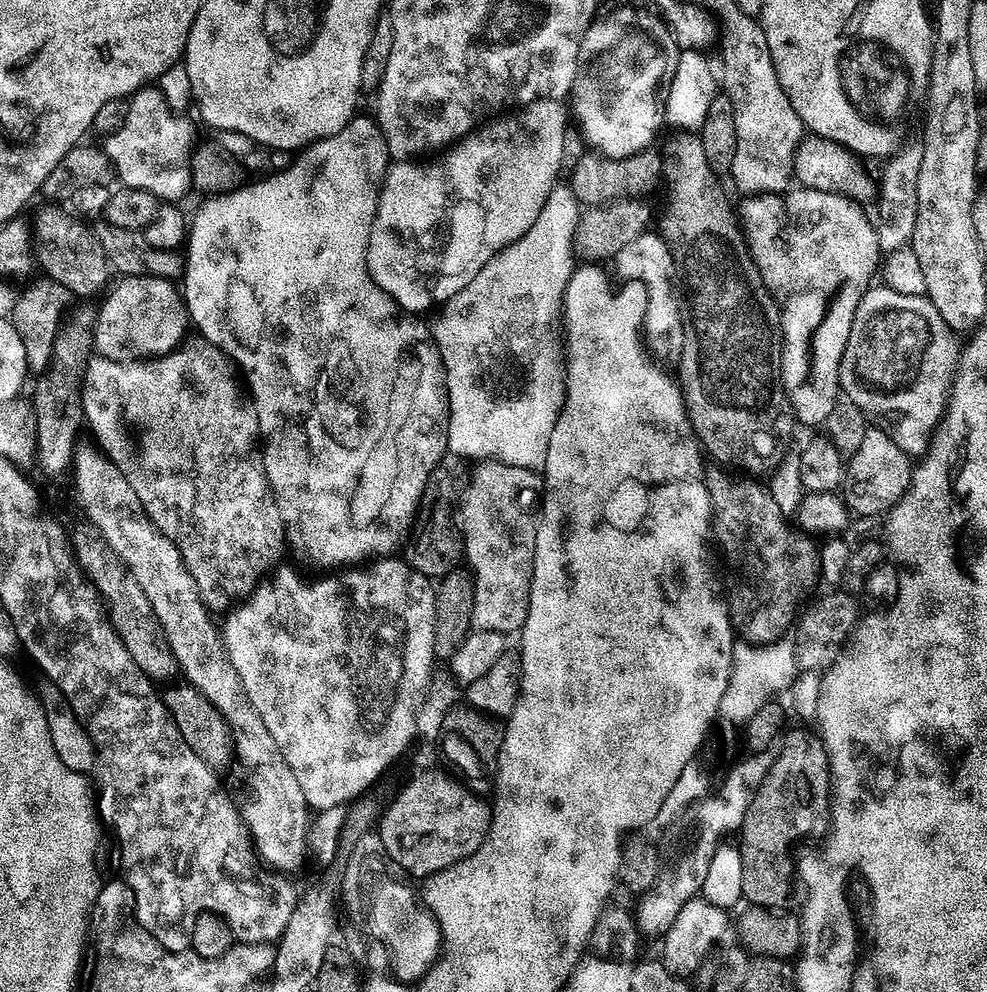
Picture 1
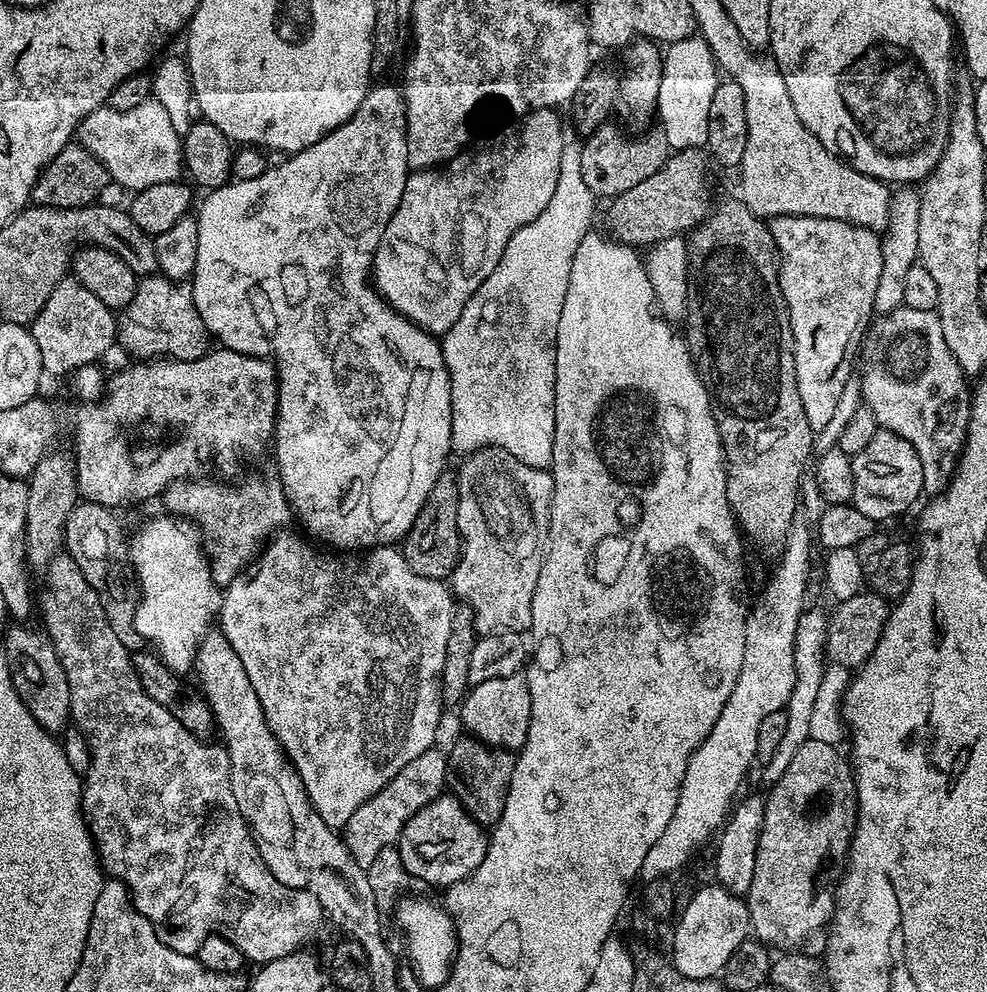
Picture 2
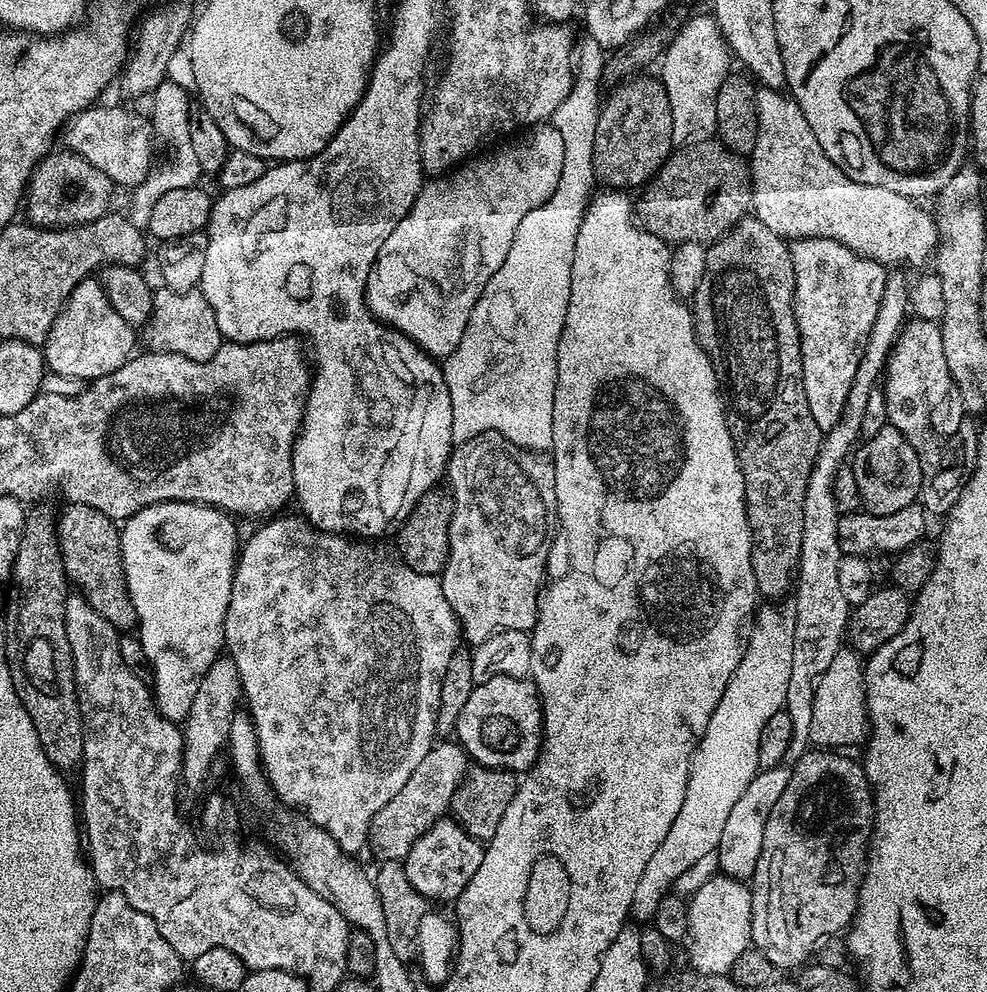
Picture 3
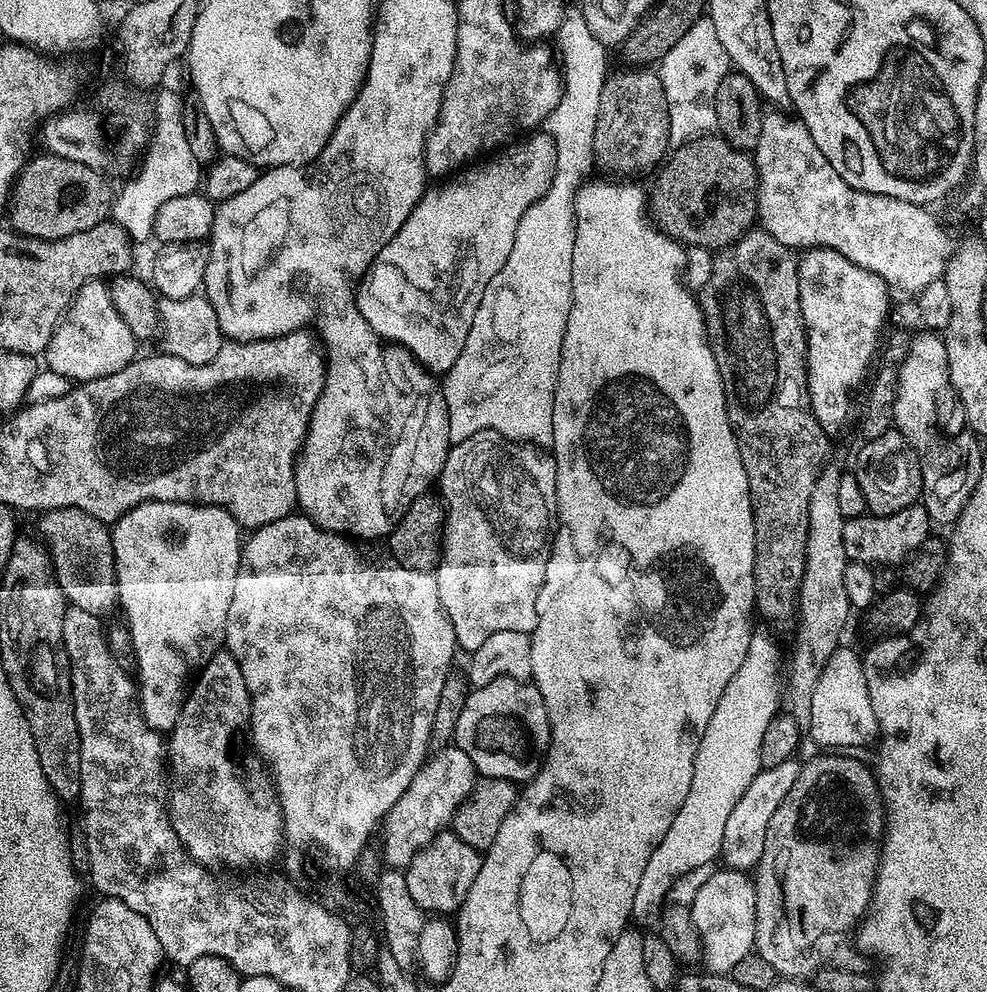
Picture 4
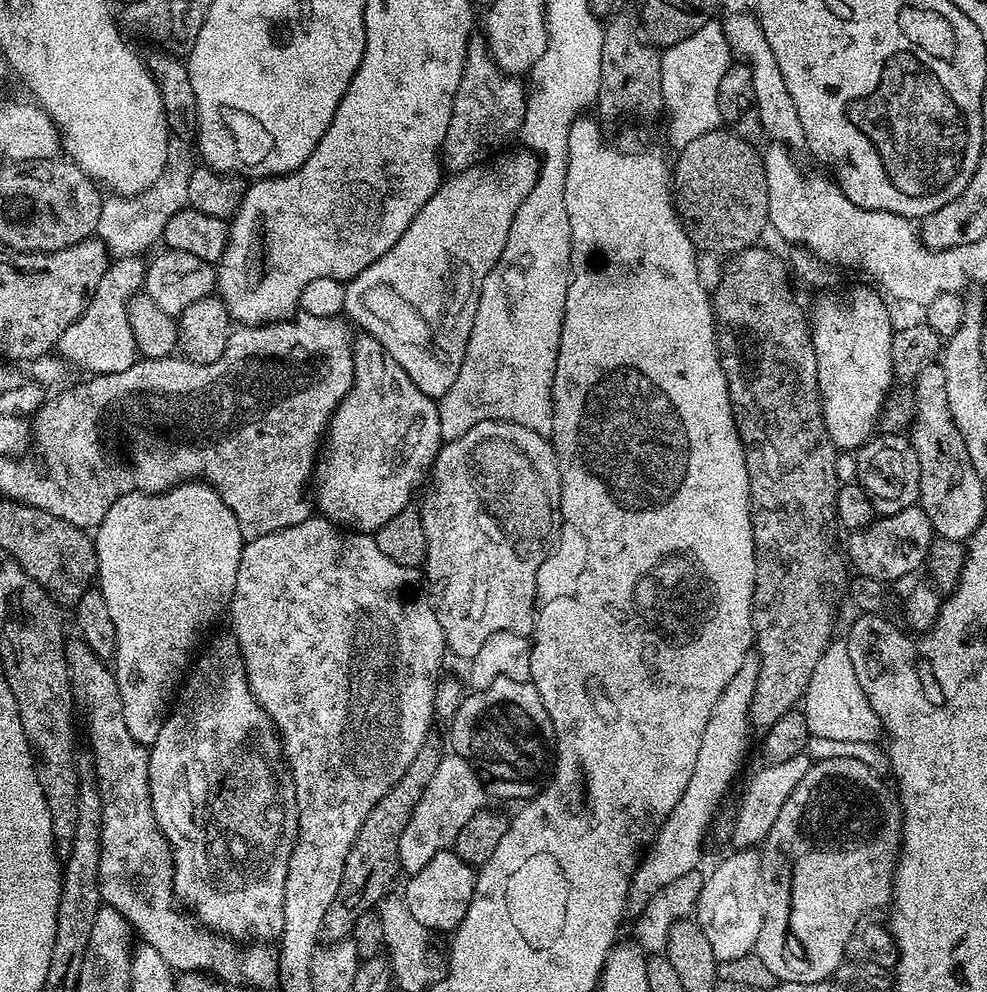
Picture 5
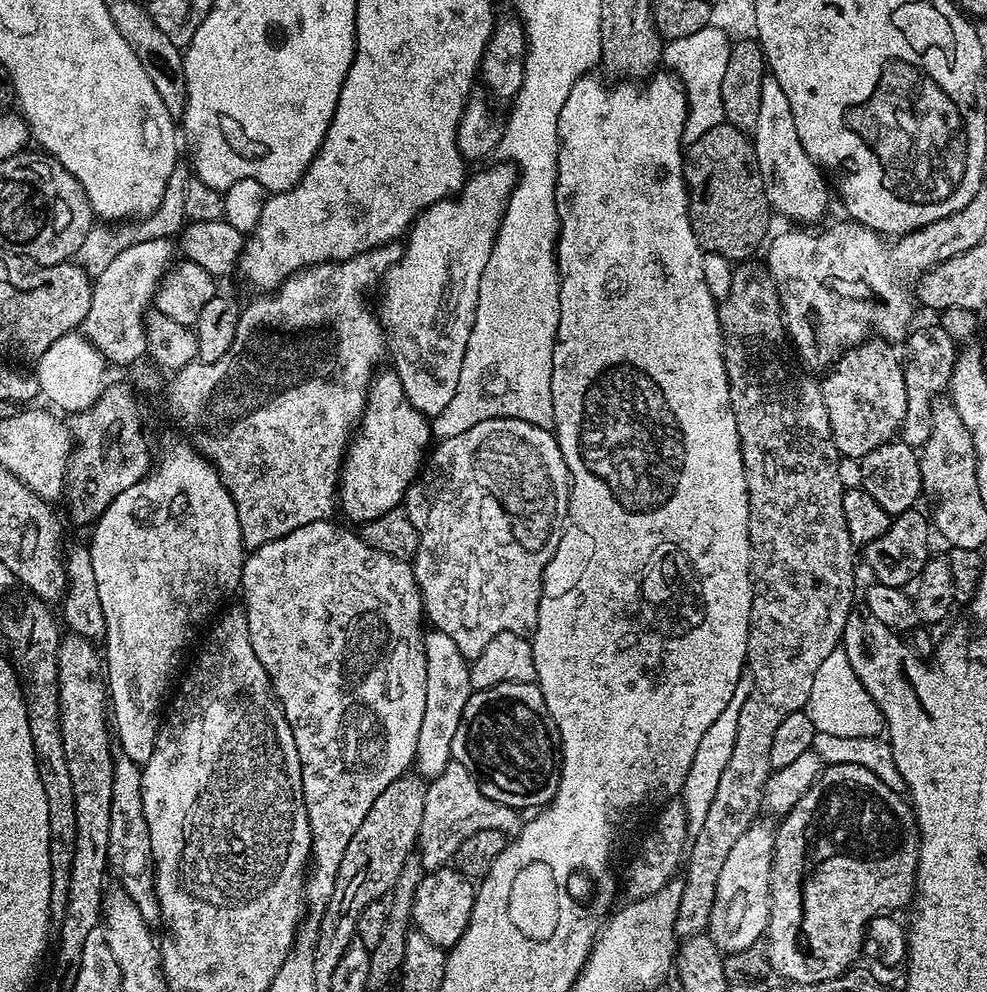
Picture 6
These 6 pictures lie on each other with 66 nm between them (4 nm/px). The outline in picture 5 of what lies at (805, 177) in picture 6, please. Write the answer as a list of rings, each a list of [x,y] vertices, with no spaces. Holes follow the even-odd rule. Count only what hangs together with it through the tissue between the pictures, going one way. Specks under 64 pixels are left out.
[[[751,11],[732,12],[722,20],[726,42],[731,55],[741,64],[746,64],[750,74],[754,74],[754,102],[758,102],[758,118],[762,118],[764,136],[769,141],[785,146],[797,146],[804,143],[802,121],[798,118],[798,106],[794,106],[794,98],[790,98],[790,90],[786,90],[786,82],[782,78],[782,70],[778,70],[778,61],[774,58],[774,50],[770,50],[770,42],[762,34],[760,21]]]

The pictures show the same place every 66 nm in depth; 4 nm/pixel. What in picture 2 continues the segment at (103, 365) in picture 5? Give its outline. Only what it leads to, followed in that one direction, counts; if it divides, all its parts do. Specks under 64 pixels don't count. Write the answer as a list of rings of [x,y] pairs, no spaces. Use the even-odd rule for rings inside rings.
[[[65,278],[57,282],[50,298],[46,298],[46,306],[42,306],[42,310],[32,321],[30,331],[38,344],[43,371],[49,377],[67,377],[80,367],[102,361],[100,359],[111,350],[112,344],[114,348],[118,340],[118,320],[113,309],[107,308],[99,298],[94,298],[94,294],[86,290],[86,286],[82,286],[75,278]]]

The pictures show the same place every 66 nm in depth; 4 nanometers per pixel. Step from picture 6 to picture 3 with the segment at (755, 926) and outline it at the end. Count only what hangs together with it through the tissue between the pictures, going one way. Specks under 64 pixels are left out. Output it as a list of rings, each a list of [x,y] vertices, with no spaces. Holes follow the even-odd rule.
[[[717,874],[711,876],[706,886],[692,893],[687,901],[688,906],[688,960],[691,971],[701,972],[703,976],[723,976],[731,973],[734,962],[738,962],[738,954],[749,948],[751,938],[751,894],[749,885],[733,876]]]

